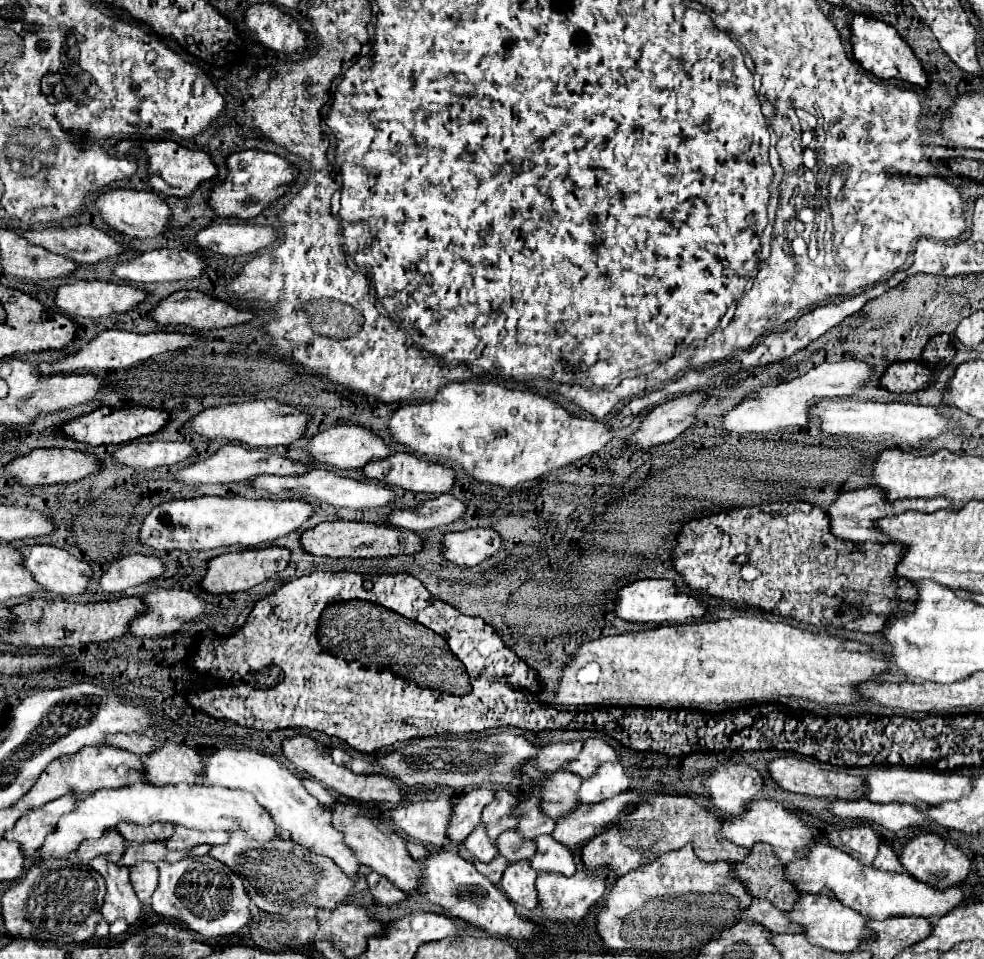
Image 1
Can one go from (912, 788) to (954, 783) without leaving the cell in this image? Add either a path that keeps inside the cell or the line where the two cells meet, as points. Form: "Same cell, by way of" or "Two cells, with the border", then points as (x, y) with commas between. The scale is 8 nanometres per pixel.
Same cell, by way of (952, 792)

